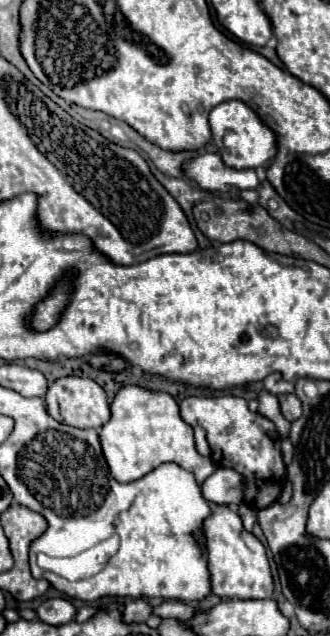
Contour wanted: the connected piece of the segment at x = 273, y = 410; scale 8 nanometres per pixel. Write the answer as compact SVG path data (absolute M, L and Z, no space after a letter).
M261 392L261 394L259 394L259 412L261 412L261 416L269 418L269 420L277 426L277 432L279 432L281 436L289 436L291 424L283 418L283 414L281 414L281 410L279 410L277 396L273 396L273 394L269 394L269 392Z

